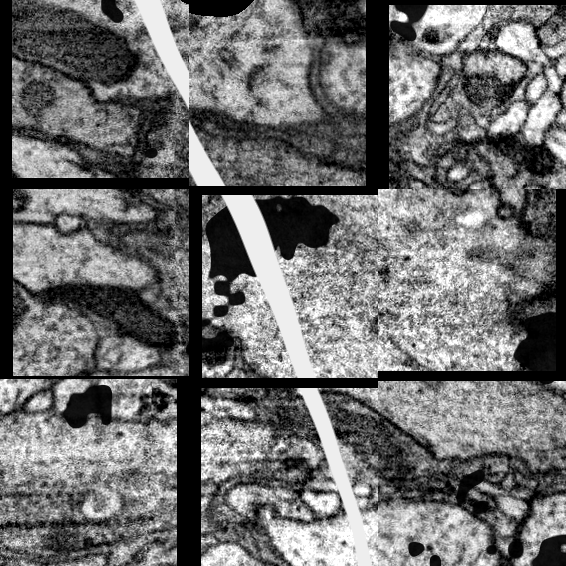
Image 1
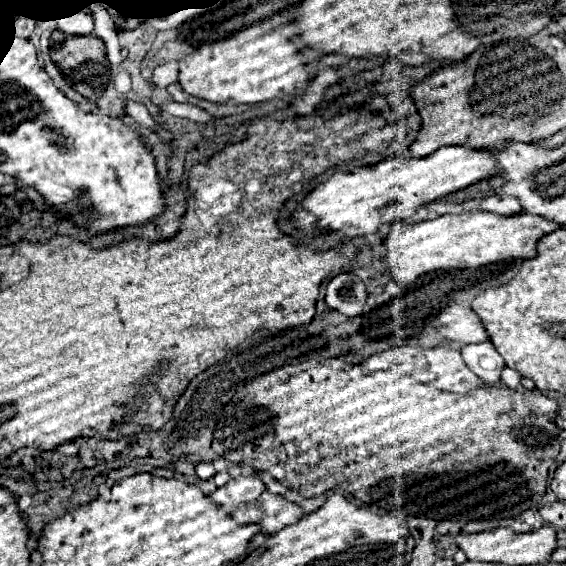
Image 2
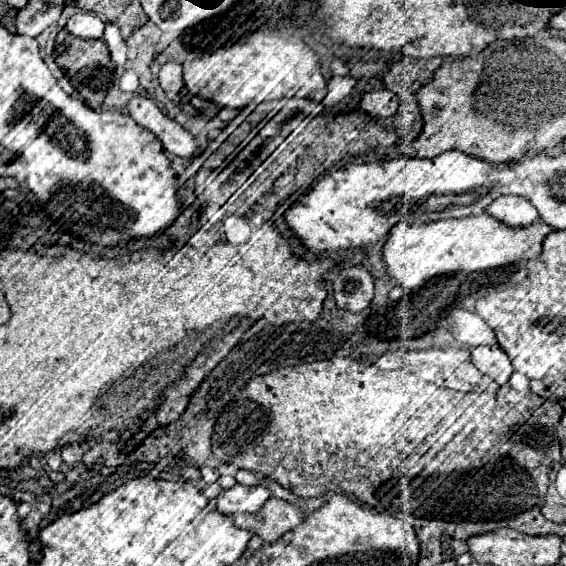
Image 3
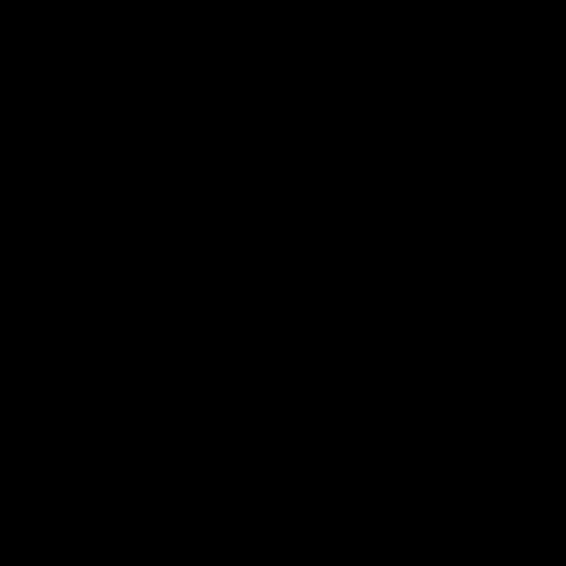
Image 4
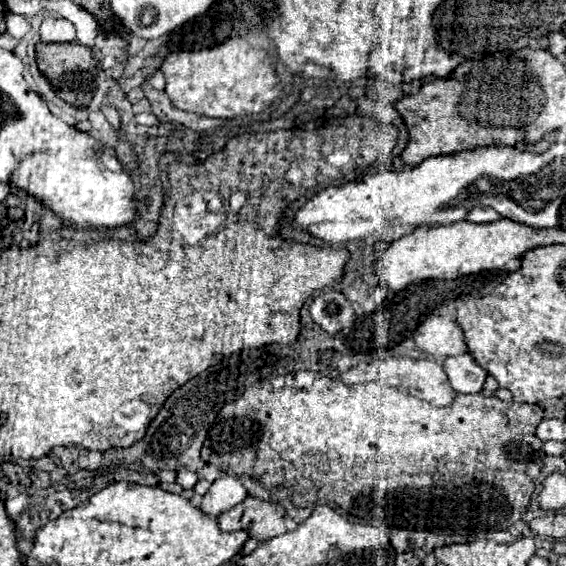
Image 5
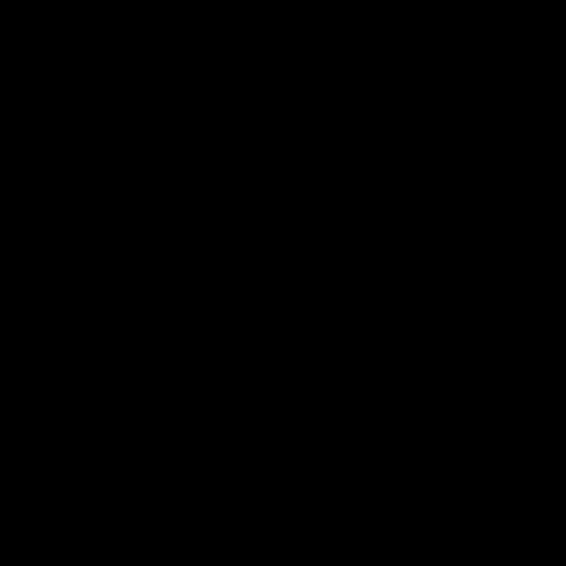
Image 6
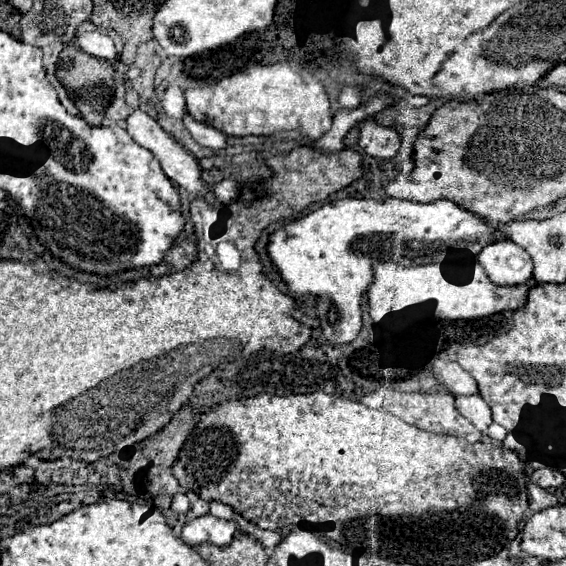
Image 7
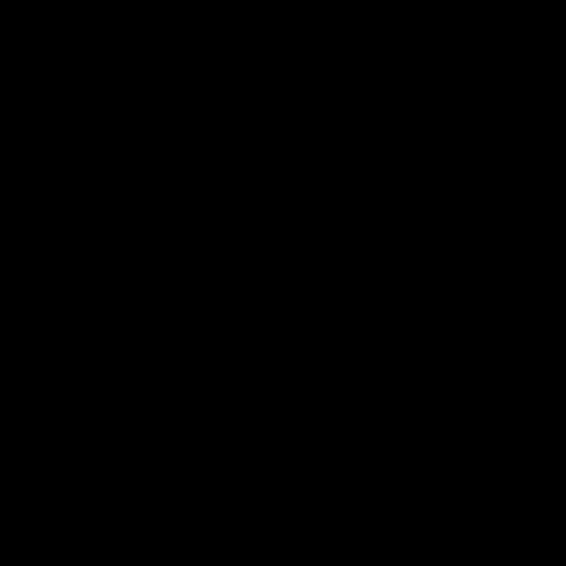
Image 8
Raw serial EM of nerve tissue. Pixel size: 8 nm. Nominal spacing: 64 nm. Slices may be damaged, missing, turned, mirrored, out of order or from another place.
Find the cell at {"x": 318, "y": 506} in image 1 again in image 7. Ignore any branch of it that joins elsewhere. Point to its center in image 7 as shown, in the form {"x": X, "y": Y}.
{"x": 211, "y": 529}

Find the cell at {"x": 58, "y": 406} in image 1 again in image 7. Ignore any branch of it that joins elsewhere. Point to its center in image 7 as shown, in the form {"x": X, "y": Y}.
{"x": 475, "y": 409}

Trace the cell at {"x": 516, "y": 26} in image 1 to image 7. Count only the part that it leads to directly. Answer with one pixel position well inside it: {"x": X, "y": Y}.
{"x": 99, "y": 44}

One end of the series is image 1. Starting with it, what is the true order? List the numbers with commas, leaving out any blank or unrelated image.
1, 5, 2, 3, 7

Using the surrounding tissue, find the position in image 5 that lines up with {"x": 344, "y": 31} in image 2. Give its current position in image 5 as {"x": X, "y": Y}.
{"x": 328, "y": 42}

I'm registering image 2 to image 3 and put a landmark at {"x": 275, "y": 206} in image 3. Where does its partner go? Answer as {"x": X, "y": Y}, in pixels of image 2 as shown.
{"x": 268, "y": 205}

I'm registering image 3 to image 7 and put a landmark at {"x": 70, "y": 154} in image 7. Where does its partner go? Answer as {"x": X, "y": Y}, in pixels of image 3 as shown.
{"x": 71, "y": 140}

